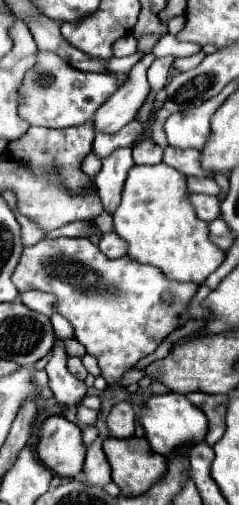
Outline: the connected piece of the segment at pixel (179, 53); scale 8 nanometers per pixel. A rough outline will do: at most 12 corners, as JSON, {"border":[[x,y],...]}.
{"border":[[173,34],[153,46],[152,53],[182,58],[196,54],[201,46],[181,42]]}

